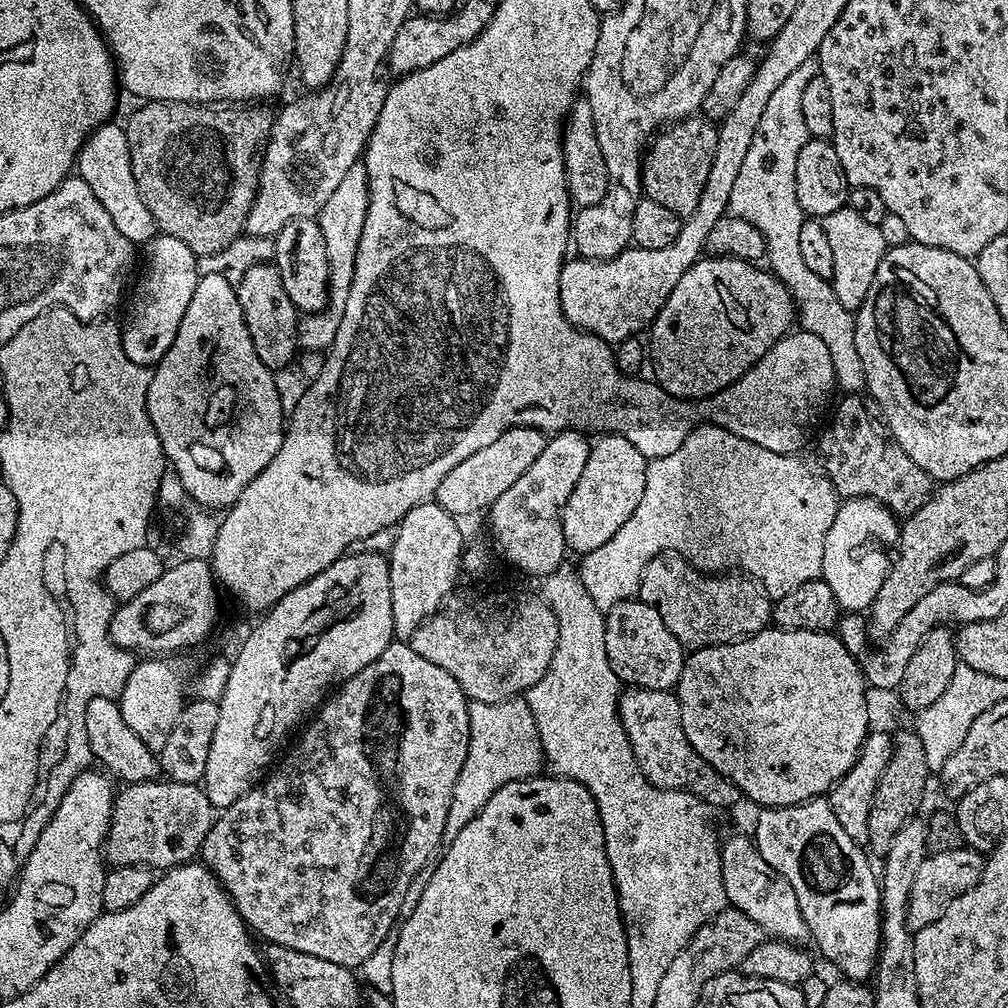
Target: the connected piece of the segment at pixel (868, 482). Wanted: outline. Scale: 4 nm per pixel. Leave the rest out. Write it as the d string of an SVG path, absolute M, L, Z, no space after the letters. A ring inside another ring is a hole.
M861 396L842 397L832 421L825 426L824 433L820 436L820 456L824 459L825 468L823 471L837 493L845 497L871 498L893 514L914 513L932 499L934 481L926 474L926 470L922 470L922 466L918 466L918 462L914 462L914 458L910 458L910 454L906 454L906 450L902 450L902 446L890 438L879 423L876 425L872 421L873 409L869 401Z

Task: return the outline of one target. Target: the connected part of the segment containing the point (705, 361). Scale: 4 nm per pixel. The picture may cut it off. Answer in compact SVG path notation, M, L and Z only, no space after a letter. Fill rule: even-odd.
M711 254L705 255L696 261L694 266L690 266L690 270L686 270L686 274L682 274L682 278L678 282L678 286L674 286L674 290L670 290L670 298L666 298L666 302L662 306L662 310L657 314L656 319L650 325L650 333L652 332L652 350L650 346L650 356L656 359L656 372L658 383L661 388L665 388L671 396L675 396L682 400L698 401L706 396L712 396L715 392L720 392L726 386L730 386L742 374L746 374L749 370L767 354L767 352L775 346L784 336L789 335L792 324L792 304L794 308L794 296L790 289L772 274L771 271L763 272L760 266L755 263L741 259L731 254Z

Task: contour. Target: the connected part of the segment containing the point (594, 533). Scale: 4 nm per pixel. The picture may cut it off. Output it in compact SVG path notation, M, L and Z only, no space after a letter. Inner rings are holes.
M615 434L601 435L601 440L591 445L586 458L586 467L582 469L574 494L564 507L562 530L564 547L569 553L593 552L598 546L606 546L622 525L634 514L638 502L642 502L642 490L646 490L646 470L648 460L624 436Z

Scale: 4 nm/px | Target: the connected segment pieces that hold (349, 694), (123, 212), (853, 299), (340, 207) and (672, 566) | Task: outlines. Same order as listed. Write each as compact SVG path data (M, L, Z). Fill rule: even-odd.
M407 642L390 643L378 658L374 658L374 662L370 662L370 666L366 666L366 670L358 670L354 678L344 681L335 694L325 699L311 721L313 724L301 734L300 741L289 750L280 768L273 767L255 788L215 817L210 834L206 834L204 839L203 861L220 877L236 901L244 923L257 937L265 936L269 945L281 944L295 952L326 958L326 962L338 962L338 966L353 970L363 966L378 946L386 943L393 935L394 925L401 919L400 907L402 898L406 898L406 890L410 890L411 884L433 863L445 843L446 818L450 814L454 786L462 774L470 742L468 702L458 682L454 682L442 666L434 666L434 662L426 662L422 654L414 654Z
M104 122L92 128L76 155L74 168L84 179L86 186L94 190L94 198L102 202L114 226L118 226L118 231L125 238L130 238L132 244L143 246L152 235L157 235L158 229L150 210L146 210L146 202L142 202L136 189L130 166L130 146L126 142L124 129L119 123L117 125L108 123L112 122Z
M847 206L823 217L822 223L830 242L830 250L834 254L834 274L830 281L834 294L842 306L858 310L866 294L870 294L870 282L874 282L874 274L878 274L878 262L882 262L884 253L888 251L888 243L882 238L879 224L866 222Z
M356 162L346 170L346 174L338 181L336 188L330 194L330 198L326 198L318 213L318 223L324 239L326 258L328 259L327 299L330 303L326 310L305 315L299 321L298 344L301 349L320 348L320 350L324 350L327 349L334 338L338 317L344 311L344 303L354 278L359 254L359 242L362 238L364 223L367 220L368 204L369 173L363 163Z
M661 554L646 562L638 596L658 610L666 630L688 650L731 644L773 623L773 601L755 580L744 574L720 575L724 574L709 574L682 556Z

